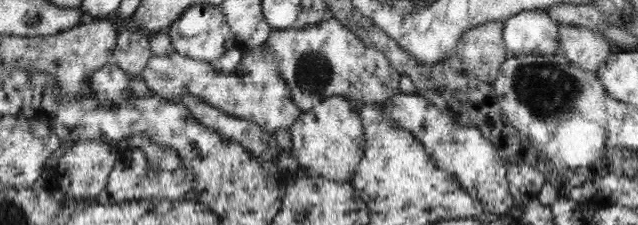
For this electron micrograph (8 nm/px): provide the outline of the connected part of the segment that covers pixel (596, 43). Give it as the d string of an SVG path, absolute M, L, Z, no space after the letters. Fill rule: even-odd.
M559 25L559 41L560 53L587 72L596 73L611 54L608 39L590 28Z

